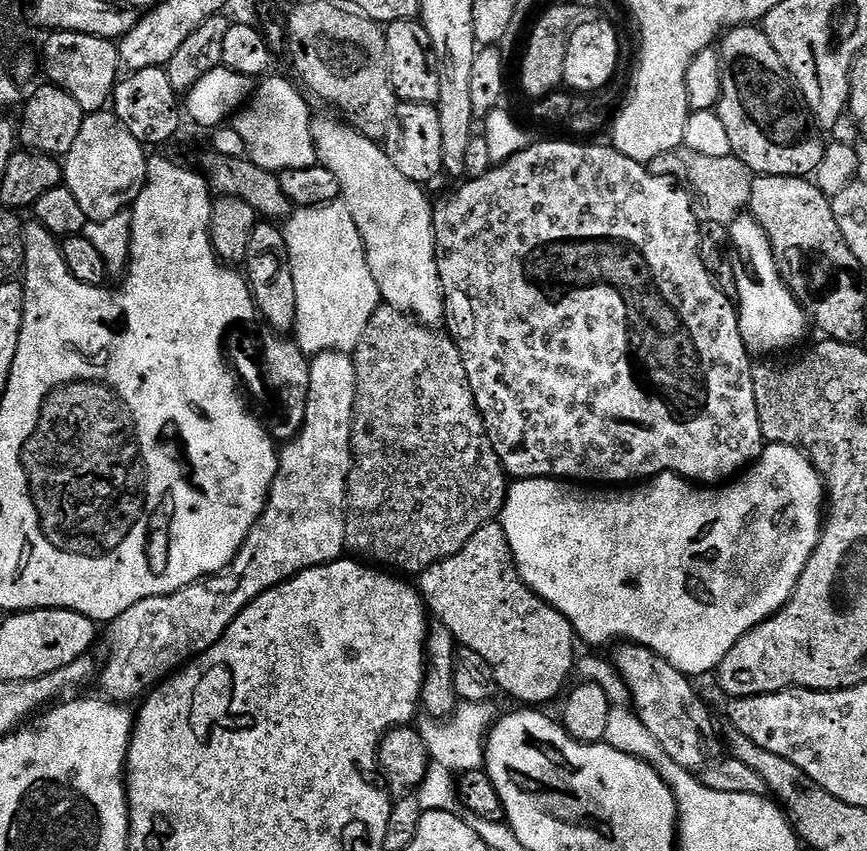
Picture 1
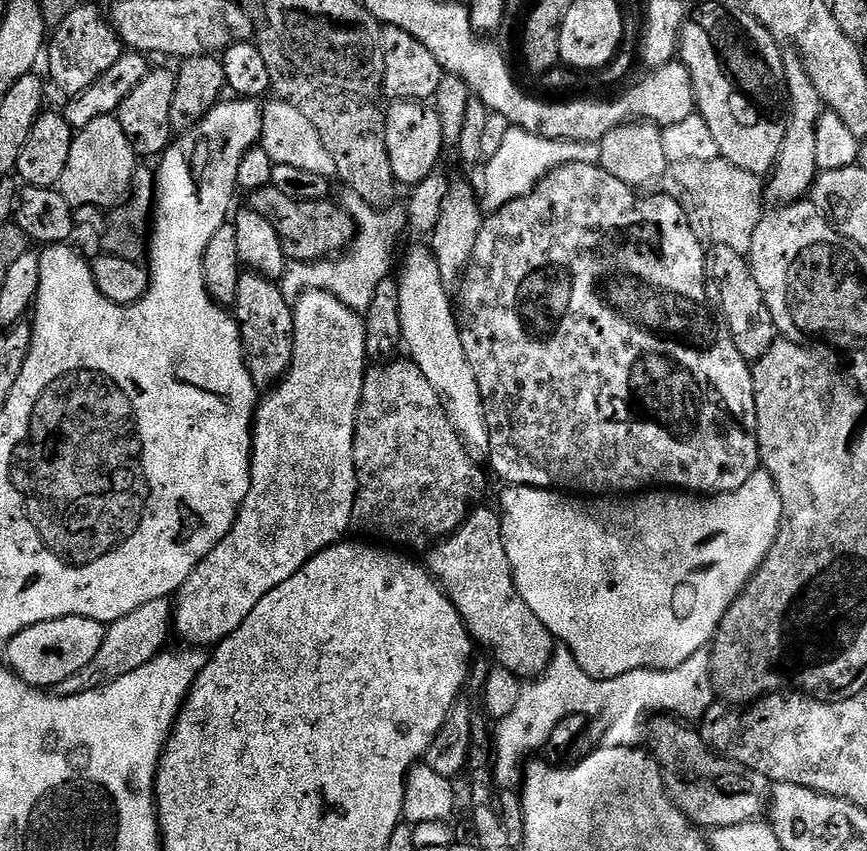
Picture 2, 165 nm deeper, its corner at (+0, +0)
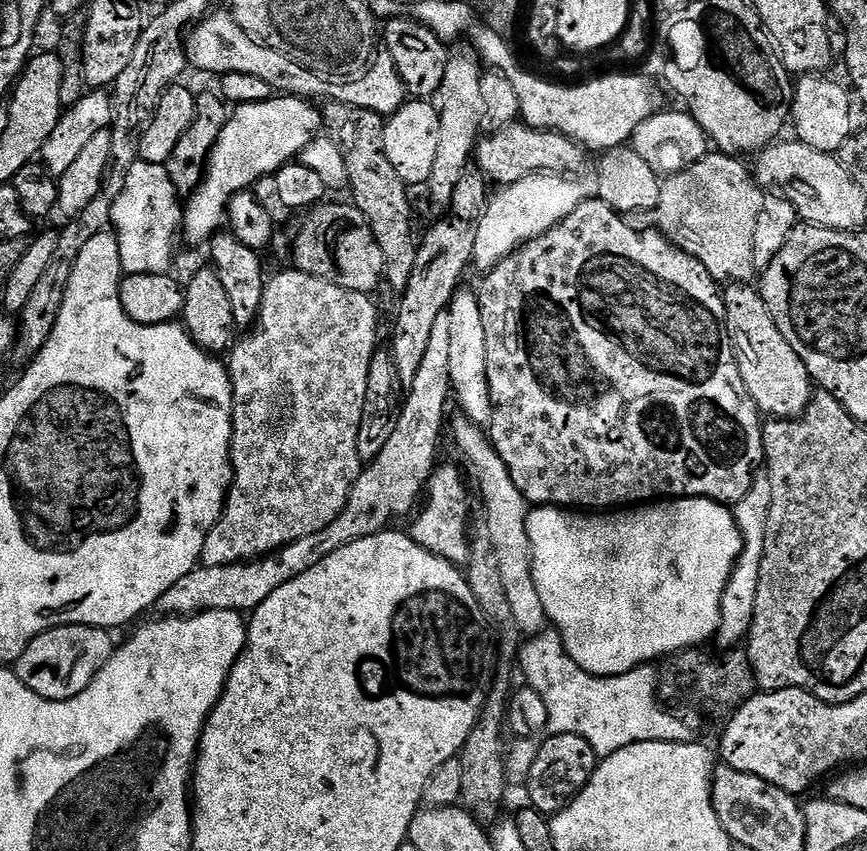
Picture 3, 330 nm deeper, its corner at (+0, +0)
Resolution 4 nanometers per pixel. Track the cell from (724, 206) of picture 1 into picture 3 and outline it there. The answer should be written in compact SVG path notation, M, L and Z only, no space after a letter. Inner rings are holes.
M719 150L709 151L698 162L688 165L660 185L660 197L654 209L655 227L663 232L667 240L681 248L686 254L698 258L702 266L717 282L748 282L757 275L754 262L754 230L757 229L758 214L763 209L765 193L754 179L753 173L739 164L737 157Z

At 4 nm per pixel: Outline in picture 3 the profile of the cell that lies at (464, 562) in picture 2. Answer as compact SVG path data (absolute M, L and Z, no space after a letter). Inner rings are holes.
M441 463L433 469L427 482L426 495L422 500L424 509L420 508L415 513L416 521L413 522L412 528L410 527L412 540L418 542L418 546L438 554L442 559L457 566L467 565L470 551L467 504L469 485L466 483L465 473L461 472L452 464L442 465Z

